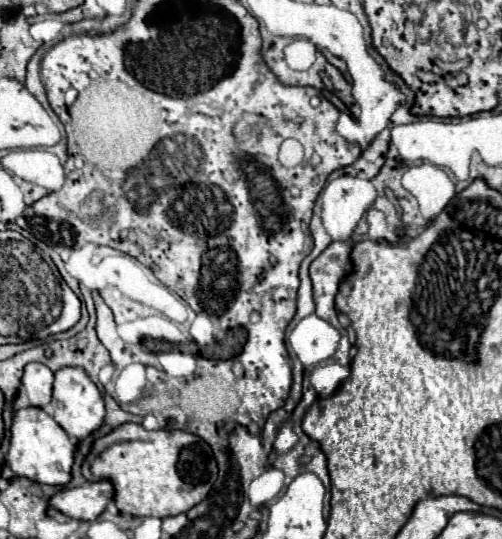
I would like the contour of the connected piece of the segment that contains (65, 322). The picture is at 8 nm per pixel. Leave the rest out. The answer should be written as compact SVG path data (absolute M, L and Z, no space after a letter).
M60 279L60 287L62 287L62 305L64 305L64 309L52 325L42 329L42 333L40 333L42 339L48 337L48 335L56 335L60 331L68 331L70 327L74 327L80 321L80 299L76 297L76 293L68 285L64 285L62 279Z

